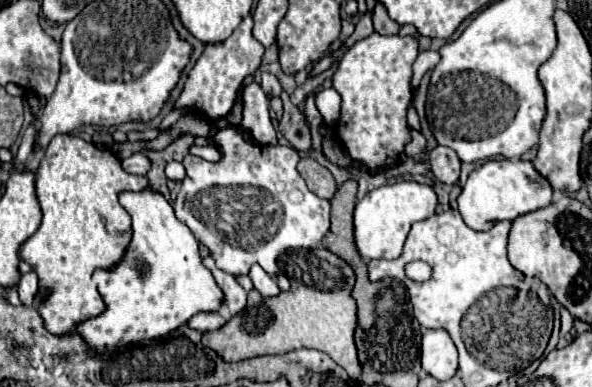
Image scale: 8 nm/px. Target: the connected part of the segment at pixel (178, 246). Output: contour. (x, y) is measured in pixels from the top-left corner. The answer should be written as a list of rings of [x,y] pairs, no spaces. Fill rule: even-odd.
[[[149,186],[139,192],[121,192],[119,202],[133,218],[133,240],[127,248],[127,256],[113,270],[95,270],[93,274],[93,282],[107,304],[107,312],[79,326],[79,334],[87,340],[87,344],[91,344],[91,348],[119,348],[119,344],[167,336],[167,332],[189,322],[189,318],[197,312],[217,312],[219,300],[223,300],[223,292],[219,292],[213,274],[201,262],[197,238],[175,218],[173,208],[163,194]]]

